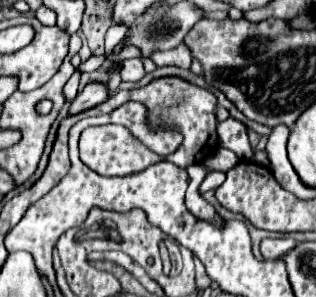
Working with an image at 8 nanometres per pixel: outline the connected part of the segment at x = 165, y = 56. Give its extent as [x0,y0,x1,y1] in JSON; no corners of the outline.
[152,44,192,68]

